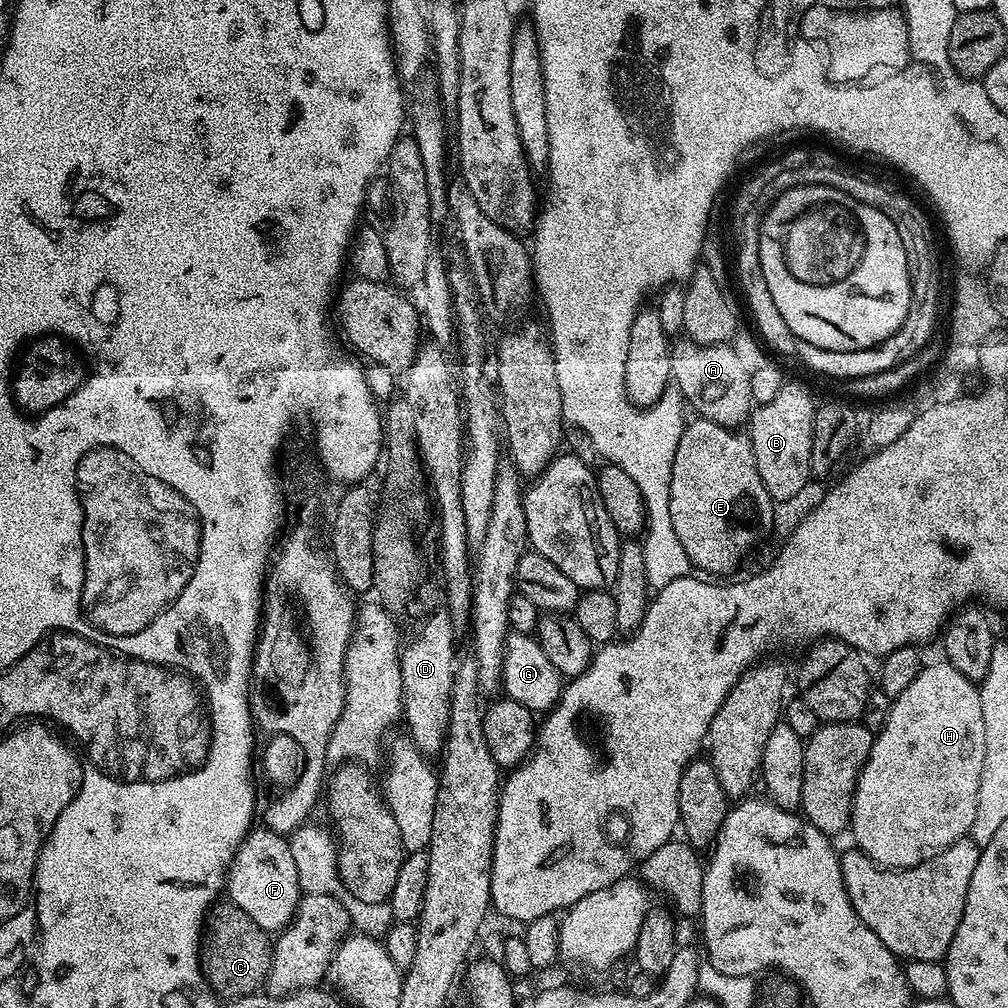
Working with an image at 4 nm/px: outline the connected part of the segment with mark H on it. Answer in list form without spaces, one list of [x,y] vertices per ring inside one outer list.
[[[947,662],[932,664],[921,667],[918,678],[902,690],[902,694],[892,700],[892,708],[888,712],[888,717],[884,720],[884,725],[875,733],[872,749],[868,755],[868,760],[860,772],[860,777],[854,790],[852,799],[852,818],[850,821],[850,833],[856,839],[855,847],[861,852],[865,852],[875,864],[889,870],[899,870],[901,868],[913,868],[923,864],[925,860],[931,860],[938,855],[943,848],[948,848],[955,840],[965,839],[972,831],[974,814],[978,806],[978,790],[980,789],[980,779],[982,778],[982,766],[984,765],[984,747],[986,746],[986,726],[982,722],[982,702],[980,701],[980,689],[971,680],[967,680],[954,666]]]

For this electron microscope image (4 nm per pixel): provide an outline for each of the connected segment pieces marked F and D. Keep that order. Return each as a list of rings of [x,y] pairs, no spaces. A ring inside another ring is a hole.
[[[260,826],[249,831],[228,868],[226,896],[269,934],[279,934],[288,927],[302,895],[289,841],[281,833]]]
[[[439,610],[420,628],[420,633],[399,649],[401,666],[401,694],[403,696],[402,720],[408,723],[412,740],[418,750],[425,754],[439,753],[444,747],[446,729],[450,722],[452,701],[452,677],[454,675],[454,652],[452,650],[454,629],[448,614]]]

